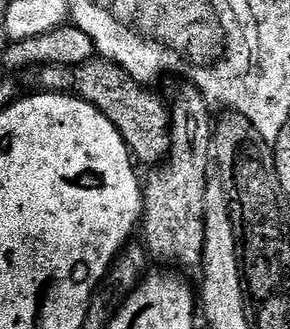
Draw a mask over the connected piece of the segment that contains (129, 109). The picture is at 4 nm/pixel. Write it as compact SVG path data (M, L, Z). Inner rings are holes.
M96 55L81 65L46 65L39 70L41 90L67 93L95 105L122 135L129 153L141 166L155 167L167 157L172 146L172 115L166 101L145 82L134 79L120 65Z

